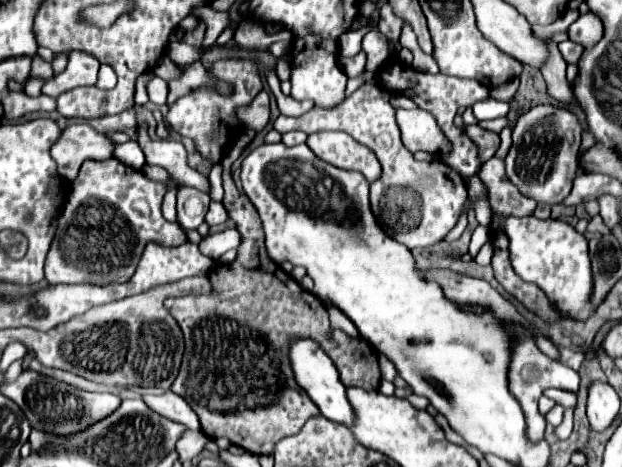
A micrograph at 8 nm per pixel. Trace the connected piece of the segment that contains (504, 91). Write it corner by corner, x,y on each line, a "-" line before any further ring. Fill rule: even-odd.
516,77
514,81
508,81
506,85
500,85
498,89
490,89
490,97
500,99
500,101
510,101
514,97
516,89
518,89
518,83
520,83
520,79

